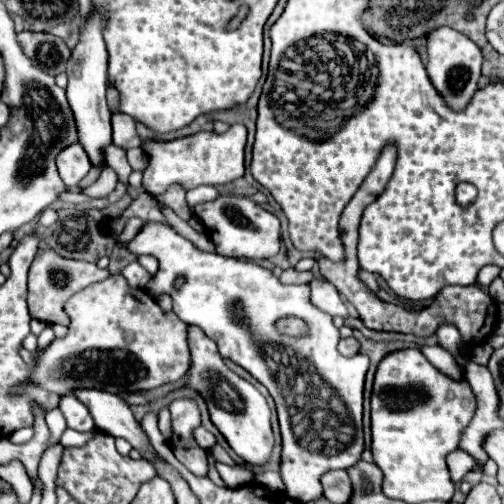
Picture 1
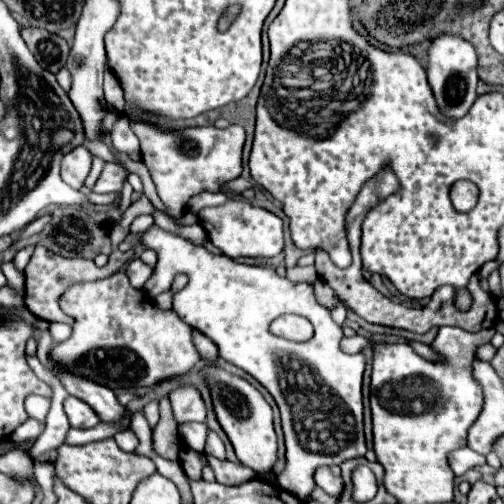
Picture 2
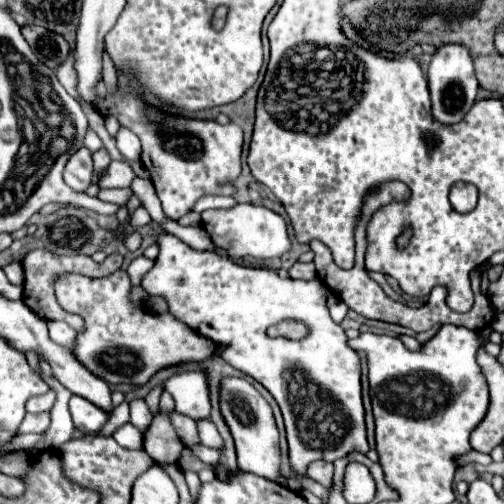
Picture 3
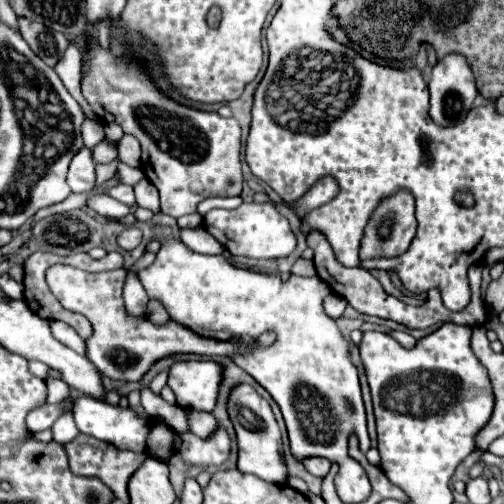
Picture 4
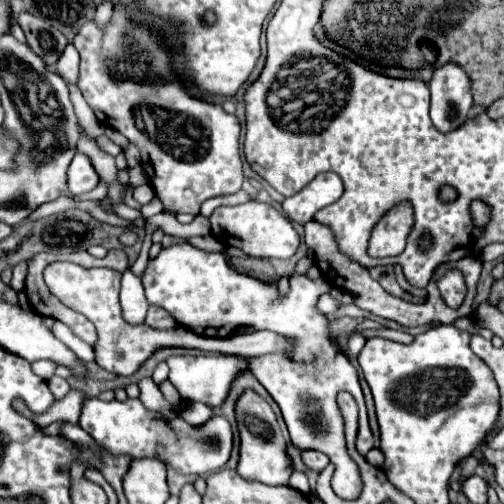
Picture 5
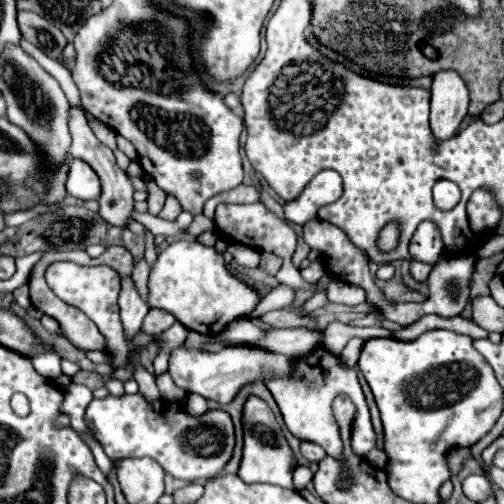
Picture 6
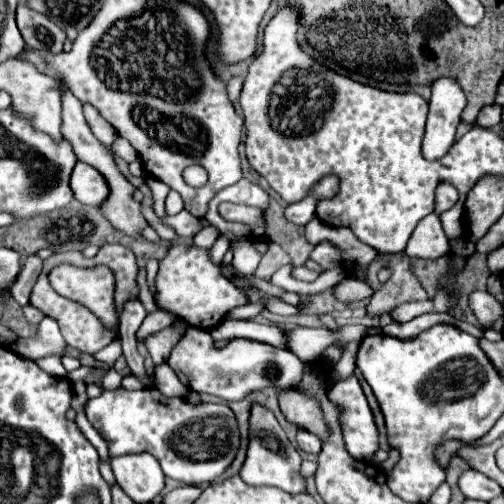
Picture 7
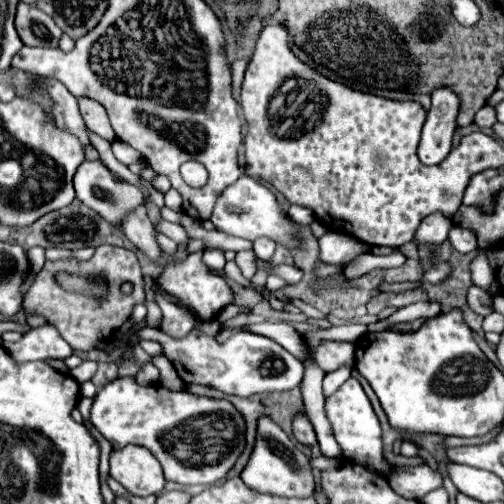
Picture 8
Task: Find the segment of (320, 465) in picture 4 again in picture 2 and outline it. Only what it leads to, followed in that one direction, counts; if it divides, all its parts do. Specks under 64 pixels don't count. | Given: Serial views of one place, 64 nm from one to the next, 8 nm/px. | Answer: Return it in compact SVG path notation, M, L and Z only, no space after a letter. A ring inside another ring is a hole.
M330 466L330 468L320 468L316 470L316 476L314 476L316 484L332 498L340 498L340 492L344 490L344 480L342 480L342 474L340 474L340 466Z

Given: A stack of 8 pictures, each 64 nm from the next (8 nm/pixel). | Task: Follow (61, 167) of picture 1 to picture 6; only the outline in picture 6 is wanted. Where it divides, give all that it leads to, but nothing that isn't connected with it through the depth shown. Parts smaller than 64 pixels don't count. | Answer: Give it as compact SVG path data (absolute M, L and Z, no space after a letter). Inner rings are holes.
M72 160L70 170L68 170L68 180L66 180L66 190L68 194L80 198L80 200L92 200L101 194L100 180L84 160Z

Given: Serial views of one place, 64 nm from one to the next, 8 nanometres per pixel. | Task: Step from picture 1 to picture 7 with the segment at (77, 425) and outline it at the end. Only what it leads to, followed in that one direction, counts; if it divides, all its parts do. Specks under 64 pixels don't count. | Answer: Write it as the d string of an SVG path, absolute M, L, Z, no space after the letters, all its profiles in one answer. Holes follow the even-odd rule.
M118 388L114 392L104 390L100 398L88 400L88 404L86 404L88 420L100 432L100 436L106 440L110 458L124 456L124 454L148 452L160 462L160 466L168 478L174 478L174 480L180 480L186 484L208 484L212 480L218 480L224 474L224 470L230 466L230 462L234 460L234 454L238 450L238 424L236 424L234 412L226 404L190 406L182 398L164 398L162 402L158 402L158 400L152 400L150 396L158 396L158 400L162 398L162 394L156 388L144 388L144 390L136 390L136 392Z

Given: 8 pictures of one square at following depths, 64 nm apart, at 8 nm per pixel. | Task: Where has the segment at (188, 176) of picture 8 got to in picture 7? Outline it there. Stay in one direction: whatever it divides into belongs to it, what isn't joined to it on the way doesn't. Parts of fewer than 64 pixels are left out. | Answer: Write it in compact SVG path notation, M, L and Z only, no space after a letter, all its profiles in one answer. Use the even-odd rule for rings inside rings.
M197 164L187 167L182 176L185 182L192 187L203 186L208 180L207 172Z

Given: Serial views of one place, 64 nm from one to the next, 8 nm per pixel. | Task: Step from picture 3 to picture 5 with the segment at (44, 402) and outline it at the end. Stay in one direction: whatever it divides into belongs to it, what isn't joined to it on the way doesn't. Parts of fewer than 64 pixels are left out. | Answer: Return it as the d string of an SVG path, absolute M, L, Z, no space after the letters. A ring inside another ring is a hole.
M52 376L52 378L48 380L48 388L50 388L50 392L54 394L56 400L64 398L64 396L68 394L68 390L70 390L68 380L66 380L66 378L58 378L58 376Z

